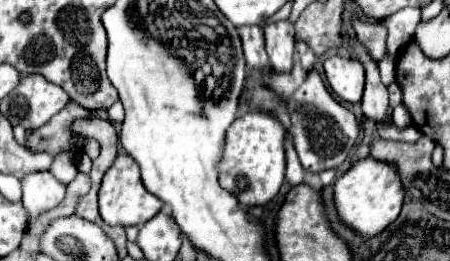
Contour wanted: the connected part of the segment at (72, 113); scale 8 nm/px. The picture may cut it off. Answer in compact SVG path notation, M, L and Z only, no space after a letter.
M70 101L56 117L52 117L52 121L48 121L48 125L28 135L28 145L36 151L48 151L56 155L60 149L68 147L68 141L72 137L70 123L78 117L90 117L90 111L84 111L80 105Z

